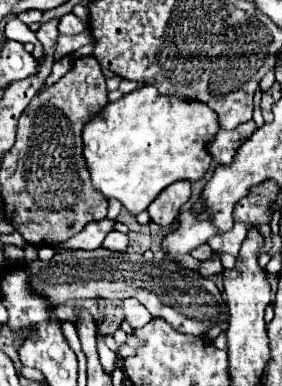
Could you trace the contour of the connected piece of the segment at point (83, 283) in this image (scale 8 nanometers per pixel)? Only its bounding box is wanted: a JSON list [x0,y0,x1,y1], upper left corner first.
[26,248,226,338]

